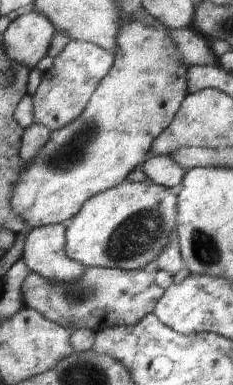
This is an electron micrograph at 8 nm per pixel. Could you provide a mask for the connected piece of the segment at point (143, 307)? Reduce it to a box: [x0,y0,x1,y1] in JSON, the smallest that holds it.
[23,260,164,332]

